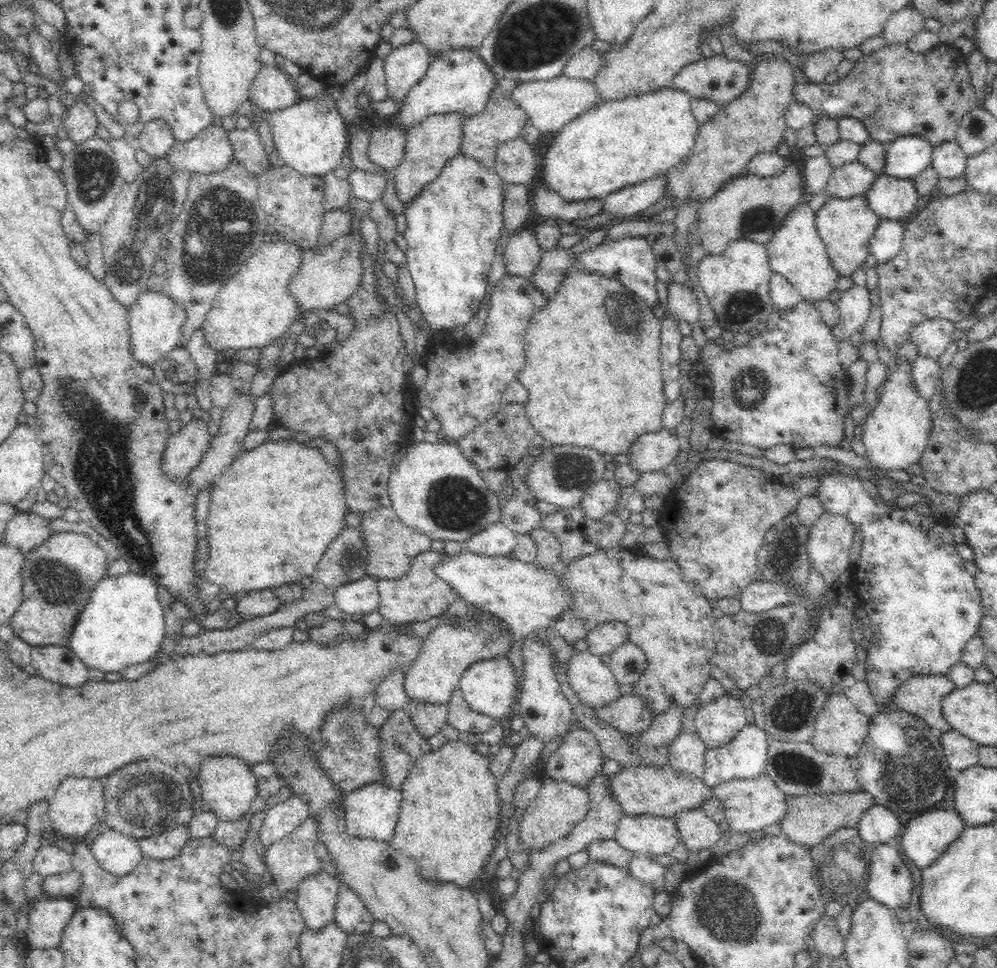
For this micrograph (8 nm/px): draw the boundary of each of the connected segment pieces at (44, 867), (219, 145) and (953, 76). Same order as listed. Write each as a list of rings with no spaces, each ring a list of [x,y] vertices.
[[[43,843],[33,858],[33,872],[47,877],[72,870],[71,855],[55,844]]]
[[[208,126],[192,140],[178,142],[167,151],[174,171],[210,174],[224,170],[230,160],[236,159],[228,131],[223,126]]]
[[[906,43],[885,45],[855,61],[848,75],[840,77],[835,83],[794,84],[792,96],[808,106],[815,116],[820,114],[835,119],[850,116],[860,120],[866,127],[869,140],[887,144],[901,136],[920,135],[928,140],[928,144],[936,146],[954,139],[962,118],[980,106],[966,58],[958,48],[946,43],[924,54],[911,52]]]

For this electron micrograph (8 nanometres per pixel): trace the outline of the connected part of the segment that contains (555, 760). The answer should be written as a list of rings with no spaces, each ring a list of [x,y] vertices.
[[[572,727],[558,745],[545,766],[548,776],[588,788],[605,759],[598,740],[588,730]]]

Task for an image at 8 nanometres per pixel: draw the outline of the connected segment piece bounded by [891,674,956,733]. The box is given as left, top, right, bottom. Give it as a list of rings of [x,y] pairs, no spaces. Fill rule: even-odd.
[[[916,675],[896,688],[891,707],[920,717],[928,726],[942,733],[951,730],[942,714],[942,700],[956,688],[946,675]]]

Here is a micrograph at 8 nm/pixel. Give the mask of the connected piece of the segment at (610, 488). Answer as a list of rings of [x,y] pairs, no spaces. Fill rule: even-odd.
[[[600,480],[586,490],[580,504],[587,518],[602,520],[604,516],[617,513],[622,486],[616,480]]]

